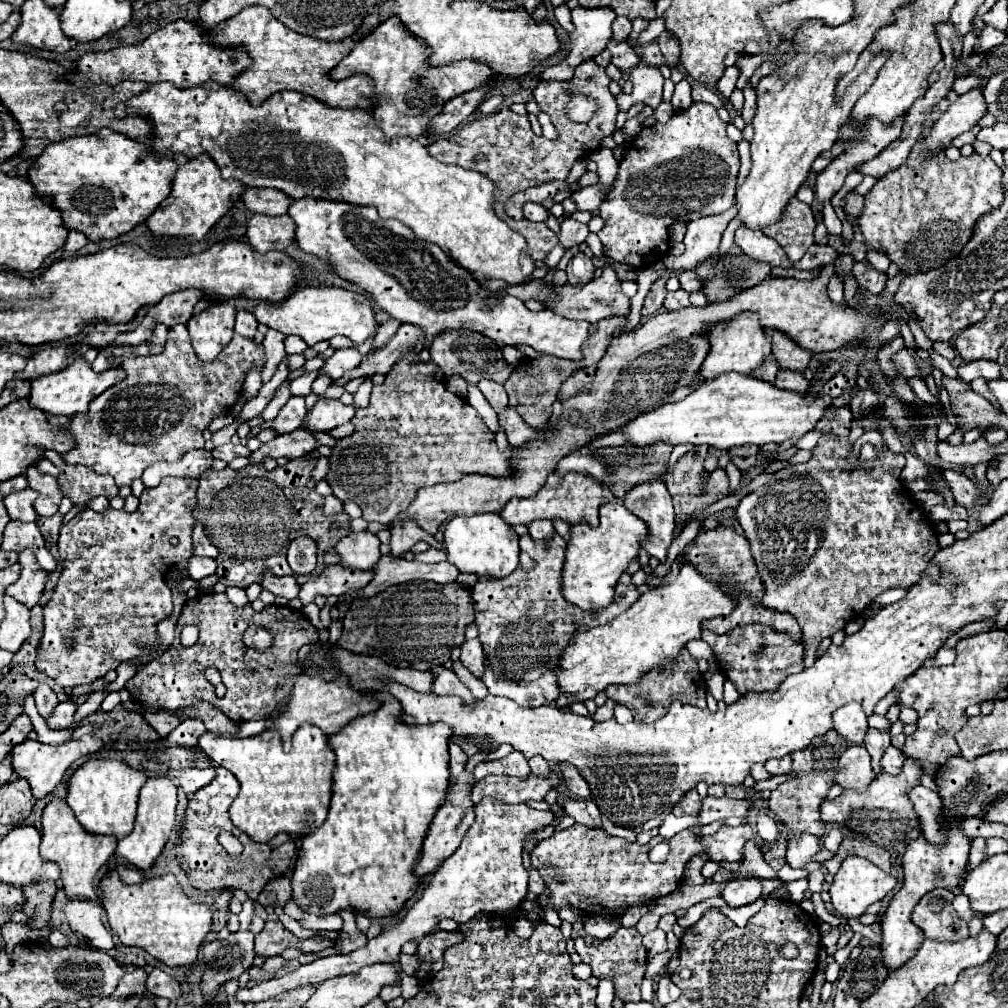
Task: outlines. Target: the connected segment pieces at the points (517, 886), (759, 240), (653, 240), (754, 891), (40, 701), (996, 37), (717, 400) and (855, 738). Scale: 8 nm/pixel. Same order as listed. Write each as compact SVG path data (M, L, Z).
M493 798L481 800L479 804L475 804L475 824L465 834L461 846L451 858L447 858L439 866L439 870L433 874L431 882L425 886L419 900L409 908L407 916L397 926L381 932L377 938L371 938L363 948L357 948L349 954L335 954L335 956L319 958L315 962L301 964L297 970L289 974L263 980L261 984L255 984L253 988L239 988L235 998L243 1004L247 1002L257 1004L261 1000L279 996L285 990L293 990L293 988L307 986L307 984L315 986L329 978L353 974L361 970L363 966L371 966L377 962L389 962L389 964L397 962L401 946L405 942L423 938L425 934L433 932L443 918L451 918L457 924L463 924L479 912L497 914L497 912L517 910L527 894L527 870L521 860L523 840L535 828L543 828L545 824L551 824L551 822L553 822L553 812L541 812L527 804L511 806Z
M739 228L735 232L735 244L753 260L761 260L771 264L771 268L783 266L785 252L783 248L769 236L765 236L761 230L749 230L749 228Z
M695 102L689 110L675 112L669 122L643 128L639 136L635 136L619 164L617 182L599 208L605 226L597 236L603 242L605 256L639 270L647 268L667 256L667 230L677 222L677 216L681 216L681 222L691 222L703 216L721 214L735 204L739 154L737 142L727 138L725 126L727 124L717 116L717 108L711 104Z
M741 878L729 882L721 896L727 900L729 906L735 908L735 906L751 904L757 898L761 898L761 890L763 890L763 882L759 878Z
M43 680L39 686L37 686L37 690L33 692L33 696L35 696L35 704L37 704L37 710L39 710L39 714L43 716L43 718L47 718L49 716L49 712L53 712L53 706L57 706L57 696L55 696L55 692L51 690L51 686Z
M987 26L987 28L979 34L979 46L975 46L973 52L987 54L991 48L999 46L1003 40L1005 40L1005 32L999 32L999 30L995 30L993 26Z
M725 372L721 376L715 376L713 380L705 380L697 390L687 394L683 400L663 404L661 408L655 408L651 412L639 414L637 418L629 420L625 426L621 426L617 432L621 432L631 446L653 446L657 442L667 442L671 446L677 444L707 444L713 448L735 448L743 444L757 444L763 446L767 442L781 444L789 438L801 438L805 432L813 430L817 420L823 416L823 408L831 404L831 398L823 396L817 398L817 394L807 392L807 394L797 394L791 390L779 390L767 382L761 382L757 378L737 374L737 372Z
M849 702L833 712L833 728L851 744L863 744L863 736L869 730L867 714L855 702Z

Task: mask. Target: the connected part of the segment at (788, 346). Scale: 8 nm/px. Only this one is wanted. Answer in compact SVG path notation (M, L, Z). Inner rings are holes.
M767 330L771 336L771 344L773 344L773 356L777 358L779 366L783 370L793 370L793 372L803 372L809 364L811 352L801 350L801 346L797 346L791 338L787 338L783 332L777 330Z

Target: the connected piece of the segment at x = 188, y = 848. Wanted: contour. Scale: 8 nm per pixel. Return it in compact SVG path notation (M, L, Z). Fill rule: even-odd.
M217 766L217 772L211 784L201 788L201 792L195 792L193 798L189 800L189 806L185 810L185 826L179 830L177 856L179 856L181 866L189 874L189 880L193 886L203 888L203 890L239 888L247 892L249 898L257 900L259 892L271 878L281 876L291 870L291 860L295 858L295 844L287 842L279 848L271 848L269 844L255 844L244 832L237 830L227 814L231 802L237 798L237 792L239 792L237 778L229 770ZM221 830L229 830L239 838L244 847L241 856L233 858L219 846L217 836Z

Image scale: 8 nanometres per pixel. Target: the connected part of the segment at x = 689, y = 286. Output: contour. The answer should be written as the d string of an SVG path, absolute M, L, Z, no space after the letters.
M685 270L685 272L677 272L677 278L681 282L681 288L687 290L687 292L693 292L693 290L701 290L705 286L705 280L701 280L697 276L695 270Z

